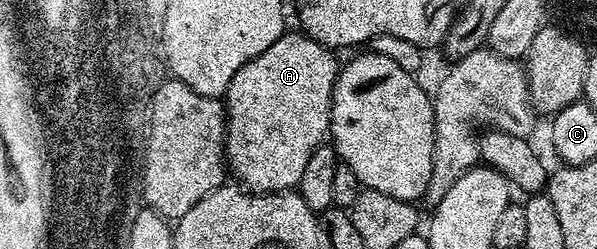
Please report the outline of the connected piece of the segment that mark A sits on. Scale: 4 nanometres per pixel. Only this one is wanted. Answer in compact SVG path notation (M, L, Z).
M285 33L265 52L242 65L226 94L227 166L253 193L279 193L299 188L310 157L329 138L332 125L332 94L338 62L331 50L308 35Z

